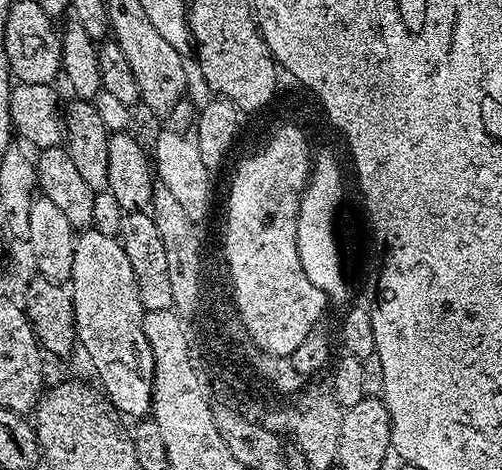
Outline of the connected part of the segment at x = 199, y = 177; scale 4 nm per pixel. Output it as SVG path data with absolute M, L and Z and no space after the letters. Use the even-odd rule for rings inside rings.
M188 101L181 102L174 112L174 118L168 122L170 122L168 127L162 128L157 133L156 144L150 147L150 155L154 160L154 175L159 183L166 185L166 189L170 189L170 193L178 201L178 205L182 205L186 217L190 217L194 221L201 221L200 219L207 217L208 206L212 203L212 179L208 176L211 175L209 167L202 165L202 156L198 153L198 137L194 126L194 107L192 111Z

